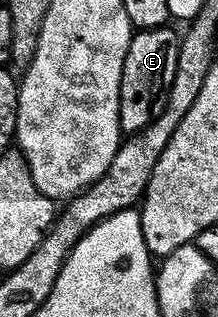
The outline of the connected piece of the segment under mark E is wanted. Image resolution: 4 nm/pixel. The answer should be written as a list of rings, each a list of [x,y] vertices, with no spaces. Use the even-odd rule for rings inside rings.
[[[172,26],[156,27],[150,31],[137,31],[129,42],[127,57],[123,61],[123,77],[119,85],[119,121],[125,133],[142,131],[167,105],[167,97],[171,93],[171,81],[175,81],[175,65],[179,61],[179,45],[181,35],[172,31]]]

